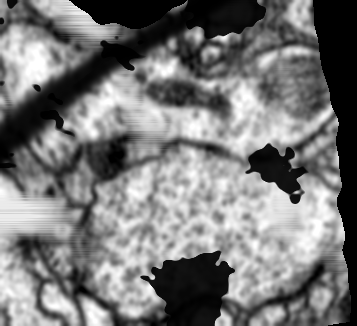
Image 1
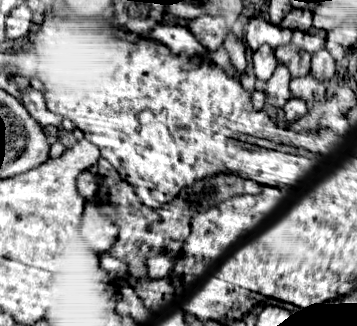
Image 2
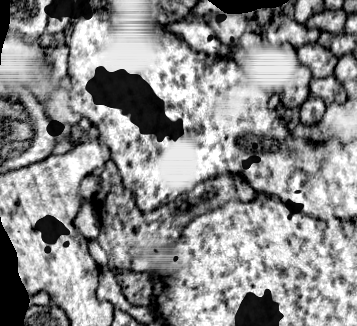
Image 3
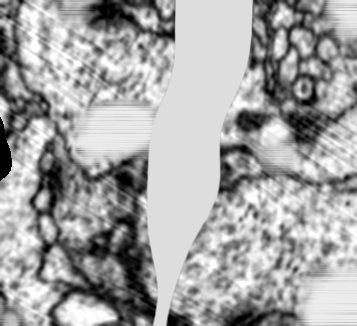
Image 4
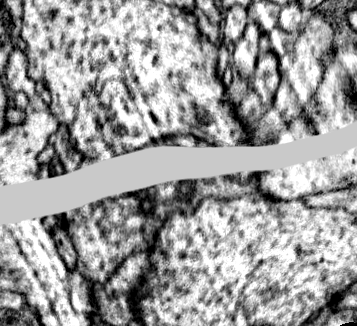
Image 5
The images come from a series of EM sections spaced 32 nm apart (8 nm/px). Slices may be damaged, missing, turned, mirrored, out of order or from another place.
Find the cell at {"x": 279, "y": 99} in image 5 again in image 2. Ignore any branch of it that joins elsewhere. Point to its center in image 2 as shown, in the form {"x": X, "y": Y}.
{"x": 332, "y": 115}

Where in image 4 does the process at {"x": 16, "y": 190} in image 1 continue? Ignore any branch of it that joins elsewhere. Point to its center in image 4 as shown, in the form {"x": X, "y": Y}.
{"x": 43, "y": 200}

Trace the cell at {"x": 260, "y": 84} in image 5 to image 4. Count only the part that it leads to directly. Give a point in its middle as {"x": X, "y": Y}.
{"x": 303, "y": 88}

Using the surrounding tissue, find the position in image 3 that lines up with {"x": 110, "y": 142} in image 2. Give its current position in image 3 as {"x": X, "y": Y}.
{"x": 124, "y": 146}

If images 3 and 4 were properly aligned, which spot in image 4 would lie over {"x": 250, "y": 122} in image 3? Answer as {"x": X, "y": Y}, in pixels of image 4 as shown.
{"x": 251, "y": 101}

